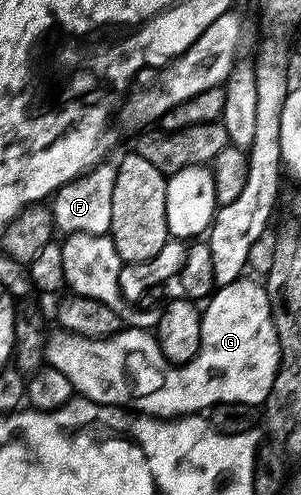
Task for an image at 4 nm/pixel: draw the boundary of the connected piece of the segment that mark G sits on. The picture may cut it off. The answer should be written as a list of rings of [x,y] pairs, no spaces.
[[[243,276],[227,286],[219,286],[210,295],[202,310],[200,348],[191,362],[162,366],[150,362],[149,356],[142,354],[143,331],[133,328],[123,328],[110,338],[84,338],[79,334],[57,333],[50,334],[46,339],[45,361],[52,368],[64,372],[81,397],[90,402],[99,402],[102,406],[125,408],[163,420],[202,414],[225,402],[261,407],[281,364],[280,341],[277,340],[272,310],[269,308],[268,292],[261,281],[253,282],[249,276]]]

